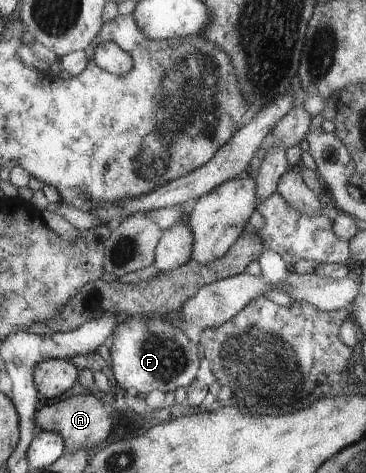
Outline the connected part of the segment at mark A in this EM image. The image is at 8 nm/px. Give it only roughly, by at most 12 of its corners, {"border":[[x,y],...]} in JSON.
{"border":[[97,392],[37,410],[35,424],[70,451],[108,438],[110,412]]}

